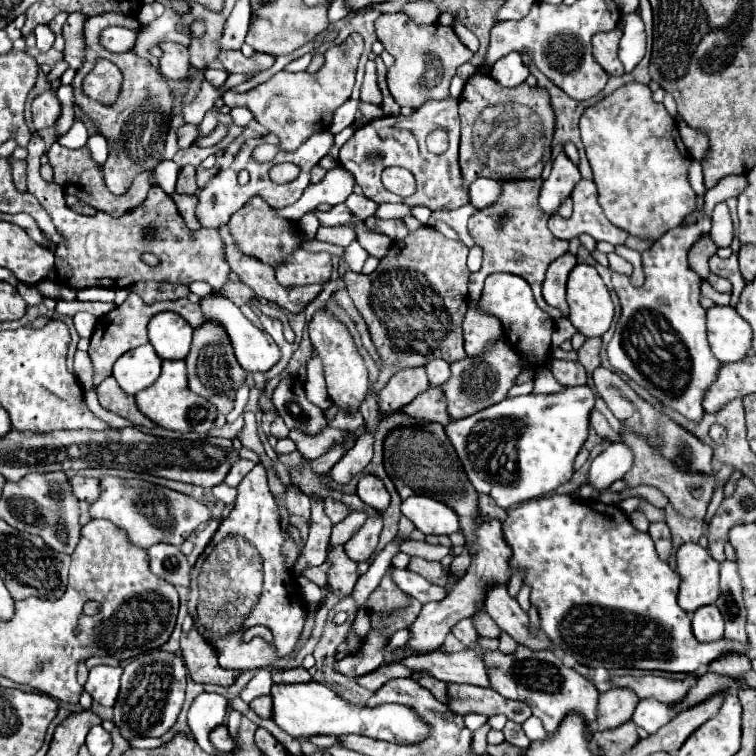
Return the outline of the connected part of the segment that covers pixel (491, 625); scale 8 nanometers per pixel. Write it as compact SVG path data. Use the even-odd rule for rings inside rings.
M486 613L474 615L472 619L474 619L474 625L478 629L478 635L482 635L482 637L498 637L500 635L500 627Z

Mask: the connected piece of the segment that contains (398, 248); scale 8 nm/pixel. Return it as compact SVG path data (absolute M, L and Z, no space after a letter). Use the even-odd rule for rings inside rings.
M420 227L418 231L412 231L406 239L394 241L390 253L386 253L386 257L380 259L380 265L374 273L370 275L346 273L344 277L346 289L358 311L364 315L368 329L372 333L372 341L378 347L378 353L384 361L380 377L374 385L376 391L380 391L386 385L394 369L420 367L436 357L448 363L456 363L466 357L462 339L462 319L468 309L468 277L470 277L466 257L468 247L462 241L448 239L432 227Z

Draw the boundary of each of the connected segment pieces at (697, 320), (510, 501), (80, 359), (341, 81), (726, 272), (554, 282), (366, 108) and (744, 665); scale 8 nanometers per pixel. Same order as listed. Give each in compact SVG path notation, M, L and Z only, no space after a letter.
M698 197L698 223L676 227L666 231L650 249L642 253L642 267L646 281L642 287L626 285L626 275L612 273L612 285L620 299L622 315L618 319L614 337L608 345L608 359L616 367L616 371L626 373L630 379L634 379L640 387L644 387L652 397L656 397L664 407L676 409L686 419L700 423L704 417L702 399L710 385L716 381L718 371L722 363L712 355L706 339L706 311L700 305L700 277L690 269L688 265L688 251L692 243L702 235L710 231L710 219L702 215L702 197Z
M590 385L568 387L566 391L556 395L524 395L504 399L470 417L450 421L446 425L446 435L456 447L458 457L474 489L478 493L488 493L500 507L508 509L516 503L542 497L572 477L574 457L580 451L580 429L588 429L588 413L594 407L594 403L596 393Z
M76 351L76 355L74 355L74 373L76 373L78 381L82 383L82 387L86 391L94 389L94 367L92 367L90 355L86 351Z
M352 33L344 43L330 47L326 55L326 63L318 73L286 73L280 71L266 83L260 83L258 87L238 95L234 91L226 91L222 95L224 103L232 109L238 105L246 105L256 121L264 125L270 133L274 133L280 139L282 149L294 151L298 149L310 135L318 131L328 131L334 111L350 99L356 67L360 61L364 49L364 41L358 33Z
M732 253L732 257L730 259L720 259L718 255L712 255L710 257L710 261L708 261L708 265L710 265L710 271L714 271L716 275L720 275L720 277L726 277L732 285L734 285L734 291L732 291L732 301L730 301L730 305L734 307L734 301L738 301L738 293L744 289L744 277L742 277L742 273L740 273L740 267L738 267L738 259L736 259L736 253Z
M564 253L562 257L558 257L556 261L550 263L550 267L546 271L544 285L542 285L542 295L544 295L546 303L552 305L552 307L558 307L560 311L564 311L564 315L568 315L566 279L568 279L568 273L572 271L572 267L576 263L578 261L572 253Z
M365 102L360 104L359 110L361 111L363 117L365 117L368 121L384 116L381 107Z
M728 653L724 657L718 657L714 663L708 663L708 669L714 673L726 673L726 675L734 677L734 681L736 681L738 675L752 669L752 665L751 660L745 654L732 655L732 653Z

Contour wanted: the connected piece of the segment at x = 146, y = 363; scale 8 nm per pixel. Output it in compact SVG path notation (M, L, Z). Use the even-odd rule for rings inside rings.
M146 343L124 353L114 363L112 375L124 393L136 395L138 391L150 387L160 377L160 367L162 367L160 357L152 349L152 345Z

